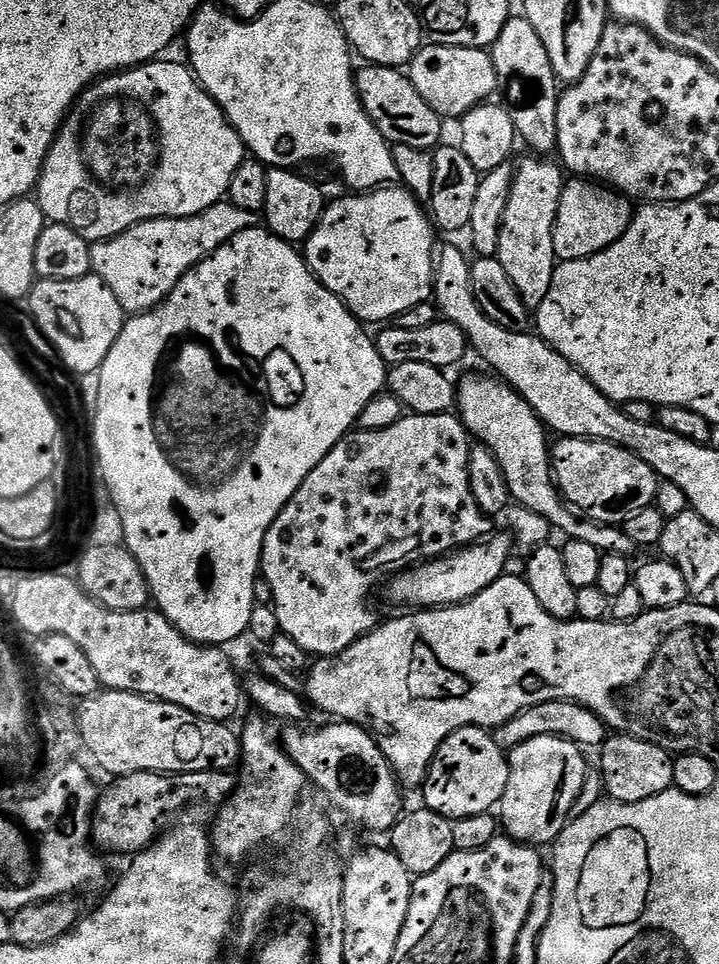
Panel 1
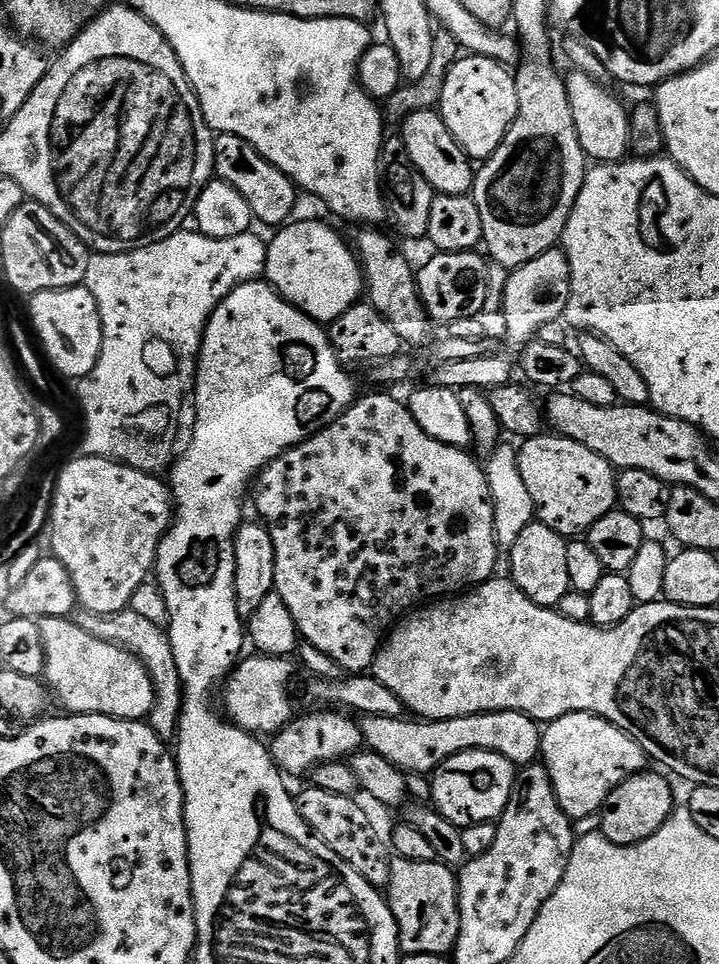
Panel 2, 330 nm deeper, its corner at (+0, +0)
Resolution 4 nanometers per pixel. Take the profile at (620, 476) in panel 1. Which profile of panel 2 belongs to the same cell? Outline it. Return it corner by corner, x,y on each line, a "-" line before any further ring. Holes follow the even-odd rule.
559,434
529,436
519,445
519,467
530,490
535,519
558,535
576,538
587,533
606,513
617,507
617,469
586,446
-
524,444
524,445
522,445
-
580,532
580,533
579,533

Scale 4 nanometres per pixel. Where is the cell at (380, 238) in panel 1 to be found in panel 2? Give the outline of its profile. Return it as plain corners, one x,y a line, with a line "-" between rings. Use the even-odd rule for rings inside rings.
298,220
283,225
273,235
277,236
271,237
264,267
266,280
299,312
328,326
365,295
364,269
349,241
347,244
330,225
320,220

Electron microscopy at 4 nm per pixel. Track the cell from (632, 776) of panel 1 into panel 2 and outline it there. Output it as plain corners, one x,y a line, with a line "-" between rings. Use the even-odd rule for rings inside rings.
651,770
637,772
635,776
626,778
626,782
619,784
608,795
599,811
601,816
599,833
601,836
615,844
630,846
650,838
650,834
654,834
668,821
668,817
674,811
671,784
673,781
667,775
661,774
659,771
656,772
651,772

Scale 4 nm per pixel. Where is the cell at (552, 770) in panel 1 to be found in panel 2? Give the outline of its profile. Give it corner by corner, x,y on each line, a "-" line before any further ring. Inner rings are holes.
571,712
551,721
540,737
539,759
548,771
562,810
571,821
599,813
608,795
619,784
646,768
642,746
618,730
618,726
591,712

